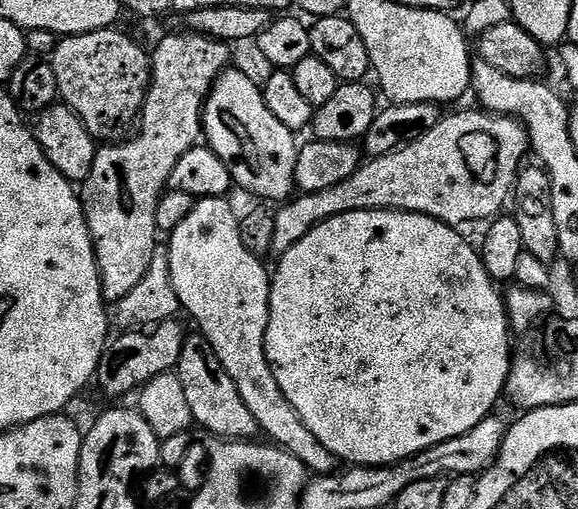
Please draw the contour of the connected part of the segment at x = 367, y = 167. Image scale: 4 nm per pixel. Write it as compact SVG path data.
M475 109L441 117L420 139L388 155L368 158L354 176L342 180L342 184L334 184L334 188L285 201L276 210L272 254L284 255L303 242L314 227L346 212L405 210L425 214L453 228L463 227L463 222L495 219L513 193L516 175L525 161L524 153L529 153L530 143L523 122L506 114Z

